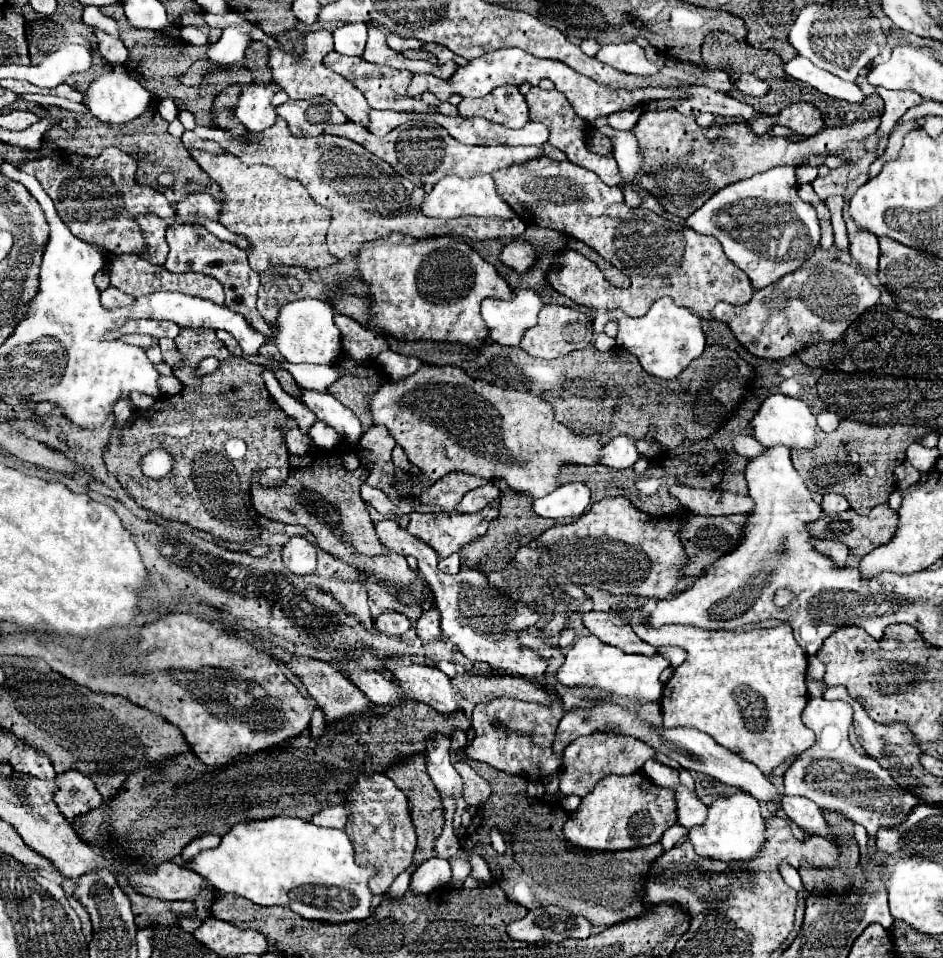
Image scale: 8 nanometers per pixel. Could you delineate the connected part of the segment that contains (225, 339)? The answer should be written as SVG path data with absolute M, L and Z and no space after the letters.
M221 330L221 332L217 332L217 338L227 346L227 350L229 350L231 354L235 354L235 356L241 356L241 354L243 354L241 346L237 344L237 340L235 340L229 332L223 332L223 330Z

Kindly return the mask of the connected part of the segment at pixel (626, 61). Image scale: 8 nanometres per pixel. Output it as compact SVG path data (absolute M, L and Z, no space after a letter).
M627 42L627 44L609 44L609 46L601 46L601 50L597 52L597 60L611 64L617 70L623 70L627 74L641 74L641 76L649 76L649 74L657 74L659 66L651 60L645 58L645 50L635 44L635 42Z

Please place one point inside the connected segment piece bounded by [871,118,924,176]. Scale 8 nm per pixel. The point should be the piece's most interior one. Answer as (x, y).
(895, 142)

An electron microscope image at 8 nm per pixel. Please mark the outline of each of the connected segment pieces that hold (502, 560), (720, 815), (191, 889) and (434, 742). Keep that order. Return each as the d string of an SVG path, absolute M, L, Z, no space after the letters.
M505 480L495 482L501 488L501 498L499 498L499 506L501 506L501 518L495 518L489 524L489 530L485 536L469 542L469 546L463 548L463 556L465 556L465 564L469 568L477 568L485 574L491 574L493 570L503 570L507 568L509 560L511 560L511 552L507 550L511 542L521 540L521 544L531 542L533 538L537 538L545 528L549 528L549 520L537 516L533 512L533 500L531 498L519 498L525 494L519 494L517 490L513 490Z
M739 790L729 798L721 798L713 806L709 806L709 816L701 826L691 828L689 840L693 842L693 848L697 854L713 860L749 860L757 850L761 848L765 838L765 826L759 810L759 802Z
M175 862L159 864L155 874L135 874L129 882L133 882L133 888L141 890L141 894L161 900L193 900L205 886L205 880L197 876L197 872L177 866Z
M431 734L427 738L425 762L427 762L427 772L435 782L435 788L453 798L455 792L463 790L463 782L459 772L453 768L449 760L449 742L451 738L445 734Z

